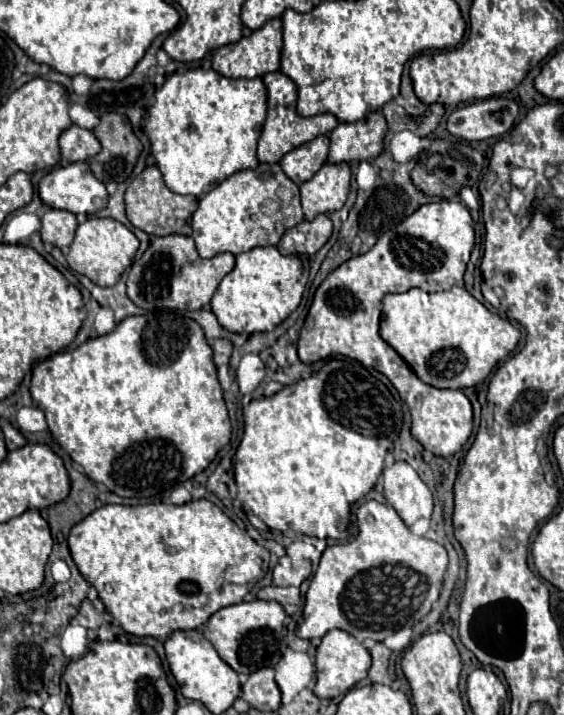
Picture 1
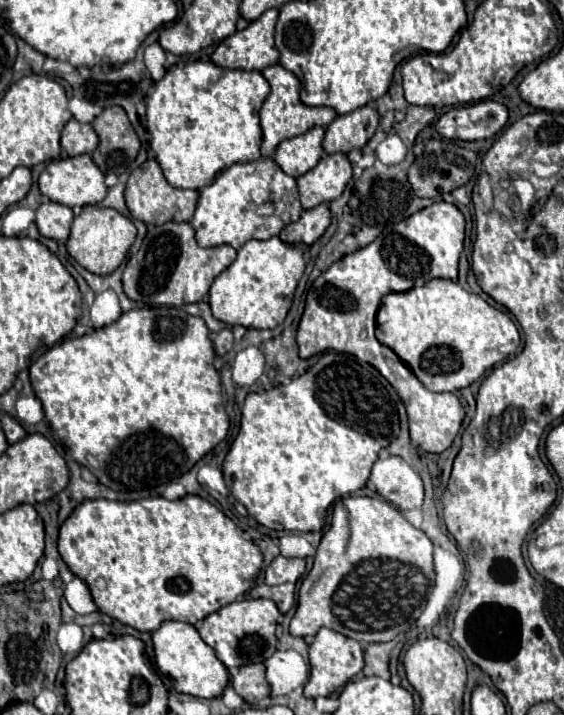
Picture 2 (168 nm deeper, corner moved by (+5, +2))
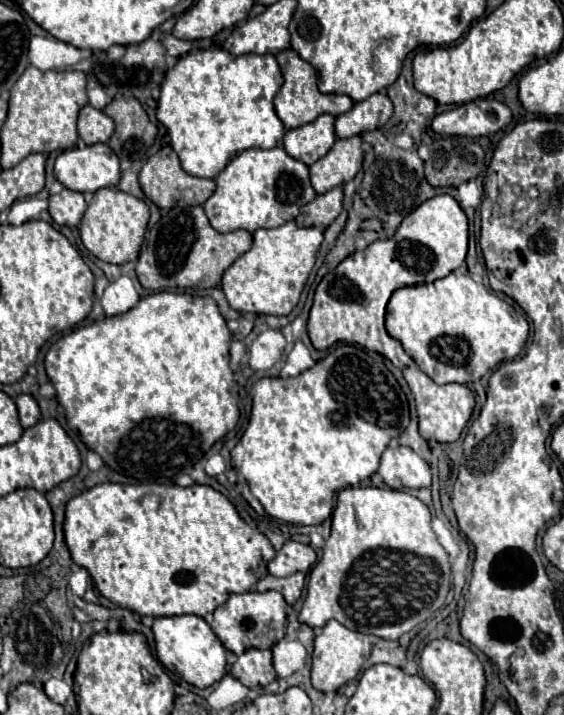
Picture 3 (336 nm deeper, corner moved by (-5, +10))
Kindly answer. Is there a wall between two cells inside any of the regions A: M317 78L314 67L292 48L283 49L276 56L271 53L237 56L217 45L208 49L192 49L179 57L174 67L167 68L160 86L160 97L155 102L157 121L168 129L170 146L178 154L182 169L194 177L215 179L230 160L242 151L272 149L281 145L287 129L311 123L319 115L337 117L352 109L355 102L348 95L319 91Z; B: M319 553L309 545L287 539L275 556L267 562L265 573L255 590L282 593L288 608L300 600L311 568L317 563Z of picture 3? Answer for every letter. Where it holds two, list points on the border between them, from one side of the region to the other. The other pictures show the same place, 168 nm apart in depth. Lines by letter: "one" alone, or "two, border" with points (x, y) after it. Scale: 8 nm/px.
A: two, border (276, 56), (275, 61), (281, 71), (283, 82), (273, 99), (273, 107), (286, 130)
B: two, border (265, 573), (271, 573), (276, 576), (288, 576), (293, 572), (301, 571), (307, 575)

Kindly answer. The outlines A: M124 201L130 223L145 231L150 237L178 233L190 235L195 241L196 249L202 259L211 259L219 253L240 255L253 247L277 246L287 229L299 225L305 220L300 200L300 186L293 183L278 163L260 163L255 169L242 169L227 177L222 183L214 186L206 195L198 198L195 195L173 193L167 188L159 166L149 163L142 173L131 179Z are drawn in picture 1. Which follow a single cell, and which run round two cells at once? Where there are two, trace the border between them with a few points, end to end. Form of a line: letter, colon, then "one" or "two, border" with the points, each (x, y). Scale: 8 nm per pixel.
A: two, border (200, 198), (197, 207), (192, 213), (190, 235)

